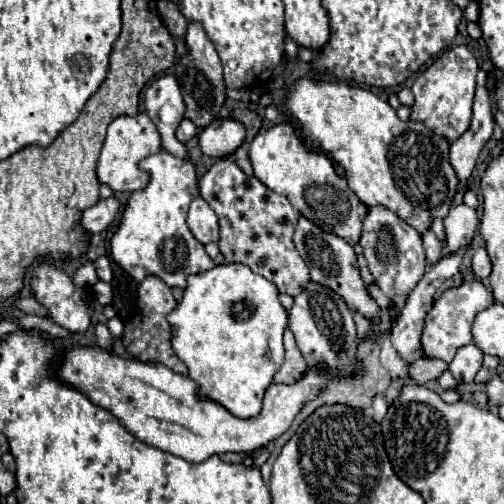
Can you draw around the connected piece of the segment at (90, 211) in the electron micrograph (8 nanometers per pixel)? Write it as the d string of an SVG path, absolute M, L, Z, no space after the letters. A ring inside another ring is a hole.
M109 196L107 200L99 200L95 206L87 208L83 214L85 230L91 234L103 232L115 220L119 208L121 208L121 202L115 196Z

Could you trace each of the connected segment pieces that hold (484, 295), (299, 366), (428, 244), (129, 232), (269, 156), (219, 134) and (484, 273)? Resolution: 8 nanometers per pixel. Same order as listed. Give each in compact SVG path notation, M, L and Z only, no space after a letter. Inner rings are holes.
M471 280L471 282L463 282L457 288L445 290L433 304L431 312L425 318L425 328L423 328L423 354L429 358L441 358L447 364L453 360L455 352L469 344L473 340L471 336L471 326L475 316L489 308L493 304L493 294L489 284L483 284L481 280Z
M287 328L285 330L285 362L283 362L281 370L275 374L275 382L293 384L295 380L299 380L303 376L305 370L307 370L307 364L305 364L301 352L297 350L293 334Z
M427 230L423 234L423 246L425 246L425 254L427 254L427 262L435 264L441 256L443 256L443 248L441 242L437 240L437 236L433 234L433 230Z
M167 150L145 158L141 168L151 174L151 180L145 190L131 194L119 230L111 236L111 256L135 282L143 282L153 274L169 288L185 288L187 276L215 266L187 226L189 204L193 194L199 194L195 168L189 160L177 158Z
M275 124L269 130L259 132L251 142L249 158L255 176L273 192L285 194L307 220L317 224L321 230L343 238L351 246L359 242L367 206L347 186L347 180L335 172L333 160L327 158L327 154L311 150L303 144L291 124Z
M235 118L213 120L199 136L203 154L213 158L231 156L245 140L245 126Z
M479 248L475 252L475 256L473 256L473 272L481 280L487 280L489 278L489 274L491 274L491 260L489 260L485 248Z

